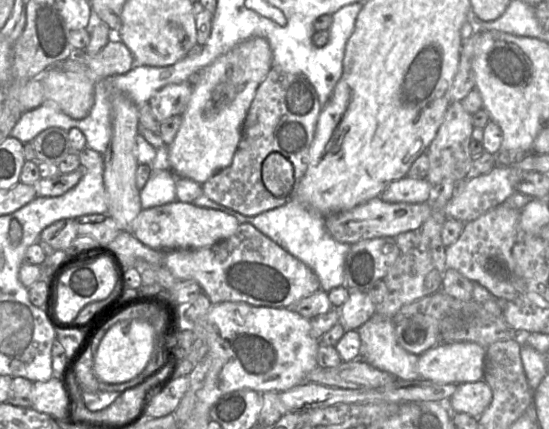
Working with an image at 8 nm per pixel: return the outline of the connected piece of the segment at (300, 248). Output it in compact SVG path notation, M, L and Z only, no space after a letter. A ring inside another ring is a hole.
M296 192L296 197L291 199L290 201L288 201L286 204L284 204L283 206L262 212L258 215L254 215L254 216L245 216L239 212L236 212L228 207L225 207L223 205L220 205L214 201L212 201L211 199L209 199L207 196L205 196L204 194L201 195L200 197L198 197L196 200L194 200L193 204L195 206L198 207L204 207L204 208L210 208L210 209L214 209L214 210L218 210L221 212L224 212L226 214L232 215L234 216L239 223L249 223L251 225L253 225L256 229L258 229L260 232L262 232L264 235L266 235L267 237L269 237L271 240L273 240L274 242L276 242L278 245L280 245L282 248L284 248L286 251L288 251L290 254L292 254L293 256L295 256L296 258L298 258L299 260L301 260L303 263L305 263L306 265L308 265L314 272L315 274L318 276L319 281L320 281L320 287L322 290L329 292L331 291L333 288L339 287L339 286L343 286L345 285L345 274L344 274L344 266L345 266L345 259L346 256L350 250L351 245L347 244L347 243L341 243L336 241L326 230L325 228L325 224L324 224L324 216L323 214L321 214L319 211L317 211L316 209L312 208L311 206L309 206L308 204L302 202L299 198L297 198L297 192Z

